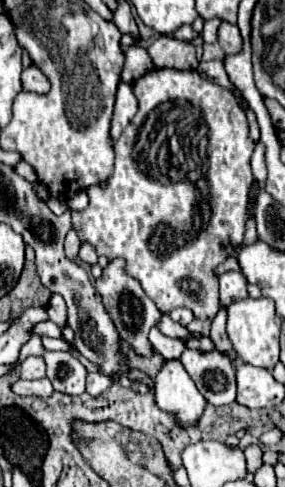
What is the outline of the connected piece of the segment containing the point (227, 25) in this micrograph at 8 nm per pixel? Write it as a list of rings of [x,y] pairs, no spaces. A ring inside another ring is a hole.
[[[223,20],[217,34],[219,34],[219,44],[227,56],[233,56],[241,50],[241,34],[239,34],[239,28],[235,24]]]

